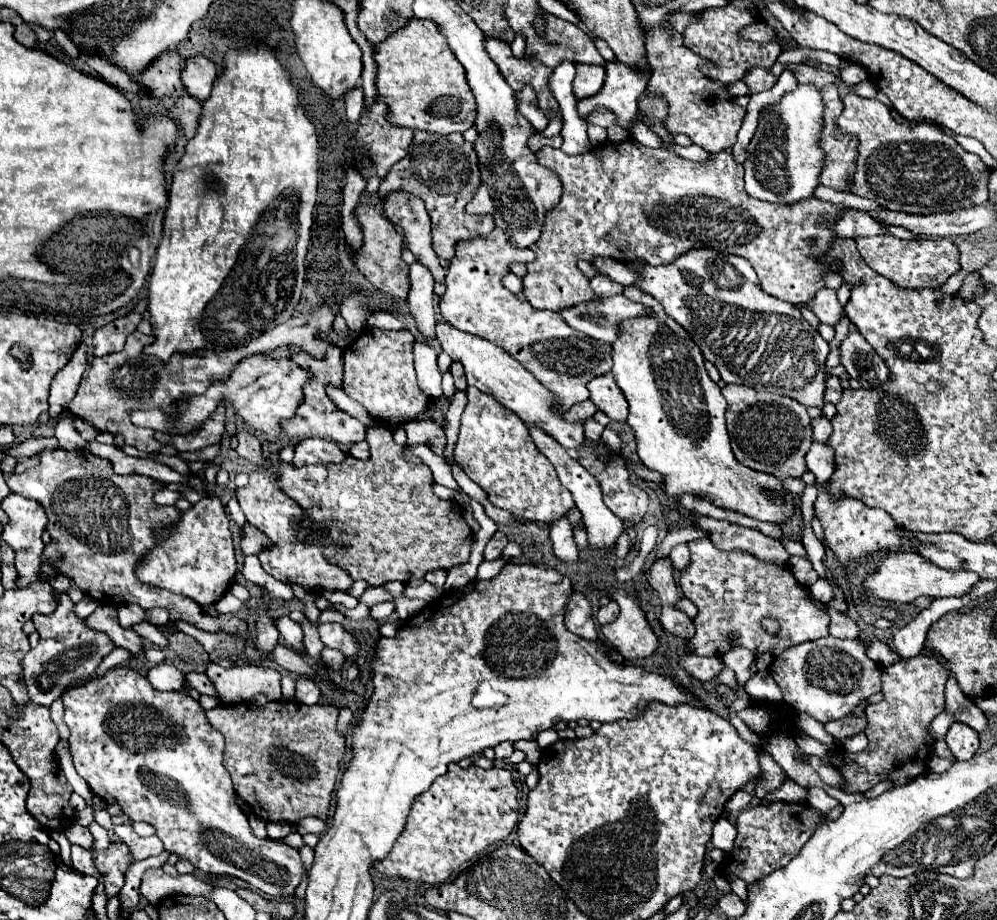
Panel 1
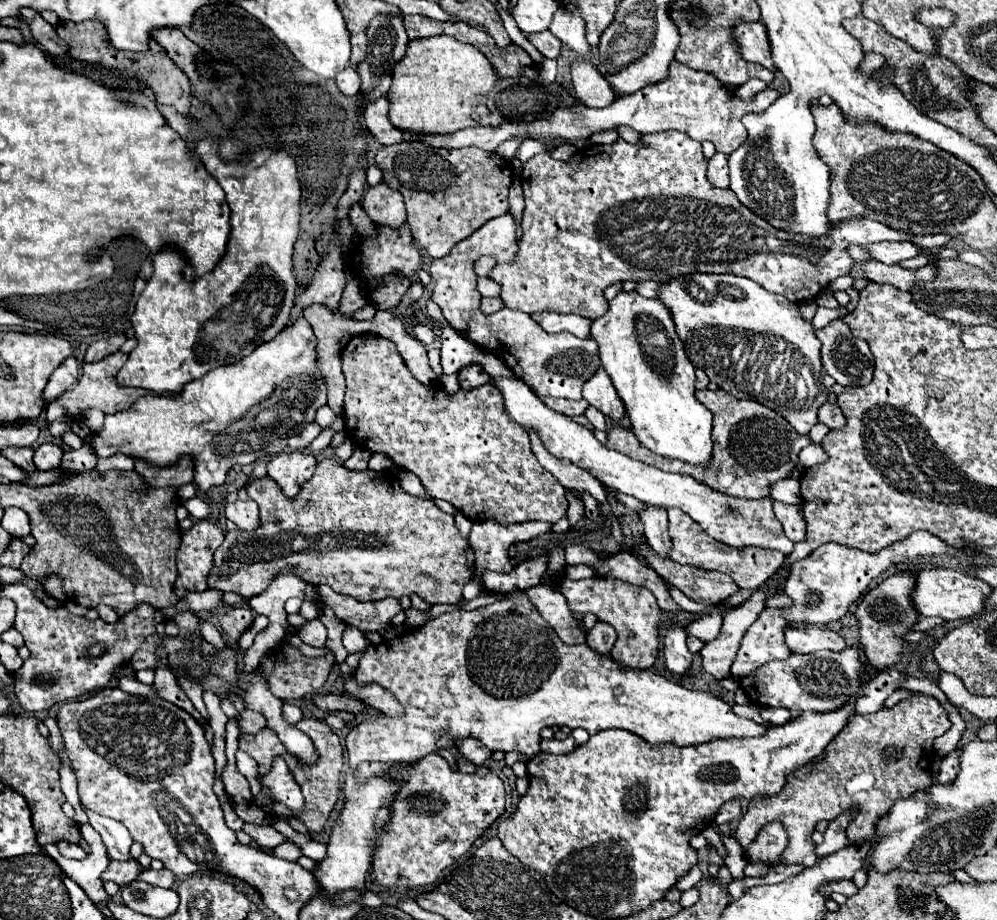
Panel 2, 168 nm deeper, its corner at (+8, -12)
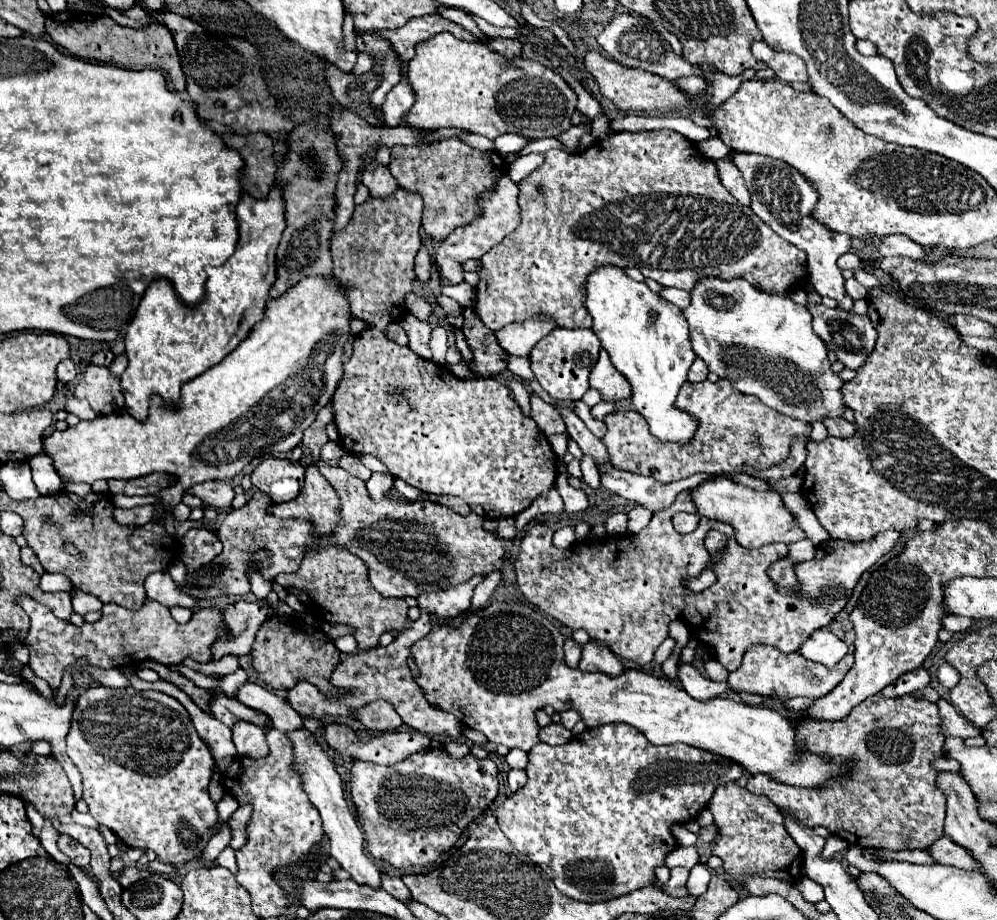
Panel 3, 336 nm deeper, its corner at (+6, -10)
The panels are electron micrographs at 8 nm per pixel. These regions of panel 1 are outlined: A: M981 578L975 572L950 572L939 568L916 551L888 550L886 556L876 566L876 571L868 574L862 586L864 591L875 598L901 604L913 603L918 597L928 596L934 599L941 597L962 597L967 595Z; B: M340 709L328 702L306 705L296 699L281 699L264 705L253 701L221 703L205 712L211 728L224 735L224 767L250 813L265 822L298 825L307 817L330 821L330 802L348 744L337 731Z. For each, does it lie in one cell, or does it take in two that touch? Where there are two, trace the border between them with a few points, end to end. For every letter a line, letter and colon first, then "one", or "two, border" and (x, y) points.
A: one
B: one

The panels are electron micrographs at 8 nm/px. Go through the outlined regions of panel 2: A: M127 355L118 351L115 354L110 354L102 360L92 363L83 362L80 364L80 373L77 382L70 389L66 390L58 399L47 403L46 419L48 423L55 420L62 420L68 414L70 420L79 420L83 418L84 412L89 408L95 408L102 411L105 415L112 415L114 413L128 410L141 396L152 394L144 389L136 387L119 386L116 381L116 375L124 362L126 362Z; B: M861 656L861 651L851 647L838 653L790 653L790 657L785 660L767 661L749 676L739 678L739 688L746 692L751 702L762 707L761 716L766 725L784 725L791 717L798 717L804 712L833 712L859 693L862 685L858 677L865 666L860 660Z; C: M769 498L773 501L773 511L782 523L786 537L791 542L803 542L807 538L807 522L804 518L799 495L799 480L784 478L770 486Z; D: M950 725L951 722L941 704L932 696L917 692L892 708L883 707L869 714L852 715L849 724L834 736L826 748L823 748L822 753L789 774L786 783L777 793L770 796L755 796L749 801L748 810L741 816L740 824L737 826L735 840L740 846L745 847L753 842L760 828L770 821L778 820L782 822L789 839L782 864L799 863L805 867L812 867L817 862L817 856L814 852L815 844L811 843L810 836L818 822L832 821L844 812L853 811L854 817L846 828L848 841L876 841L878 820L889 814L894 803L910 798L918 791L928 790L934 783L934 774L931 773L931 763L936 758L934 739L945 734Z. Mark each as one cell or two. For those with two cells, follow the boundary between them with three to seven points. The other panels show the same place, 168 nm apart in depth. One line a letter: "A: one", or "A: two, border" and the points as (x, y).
A: one
B: two, border (762, 707), (781, 706), (791, 716)
C: two, border (773, 501), (777, 500), (800, 505)
D: one

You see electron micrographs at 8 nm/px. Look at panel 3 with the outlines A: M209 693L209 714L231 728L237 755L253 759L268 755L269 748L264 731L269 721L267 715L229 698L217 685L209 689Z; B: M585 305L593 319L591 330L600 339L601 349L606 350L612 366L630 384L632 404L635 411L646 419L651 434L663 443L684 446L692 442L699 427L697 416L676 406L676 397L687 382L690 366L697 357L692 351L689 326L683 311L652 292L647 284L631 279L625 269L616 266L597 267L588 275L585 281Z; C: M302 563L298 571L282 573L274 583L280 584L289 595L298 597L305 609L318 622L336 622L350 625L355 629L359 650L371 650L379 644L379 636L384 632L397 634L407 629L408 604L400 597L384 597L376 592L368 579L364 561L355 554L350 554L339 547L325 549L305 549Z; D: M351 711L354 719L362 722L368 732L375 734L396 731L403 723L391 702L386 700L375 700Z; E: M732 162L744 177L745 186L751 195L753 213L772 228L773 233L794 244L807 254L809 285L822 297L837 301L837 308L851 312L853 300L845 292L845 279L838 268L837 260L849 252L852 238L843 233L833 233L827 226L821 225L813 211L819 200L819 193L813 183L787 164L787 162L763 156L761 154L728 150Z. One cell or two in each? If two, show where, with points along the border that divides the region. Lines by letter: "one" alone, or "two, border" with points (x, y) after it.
A: two, border (231, 728), (239, 720), (249, 720), (263, 729)
B: one
C: one
D: one
E: one

